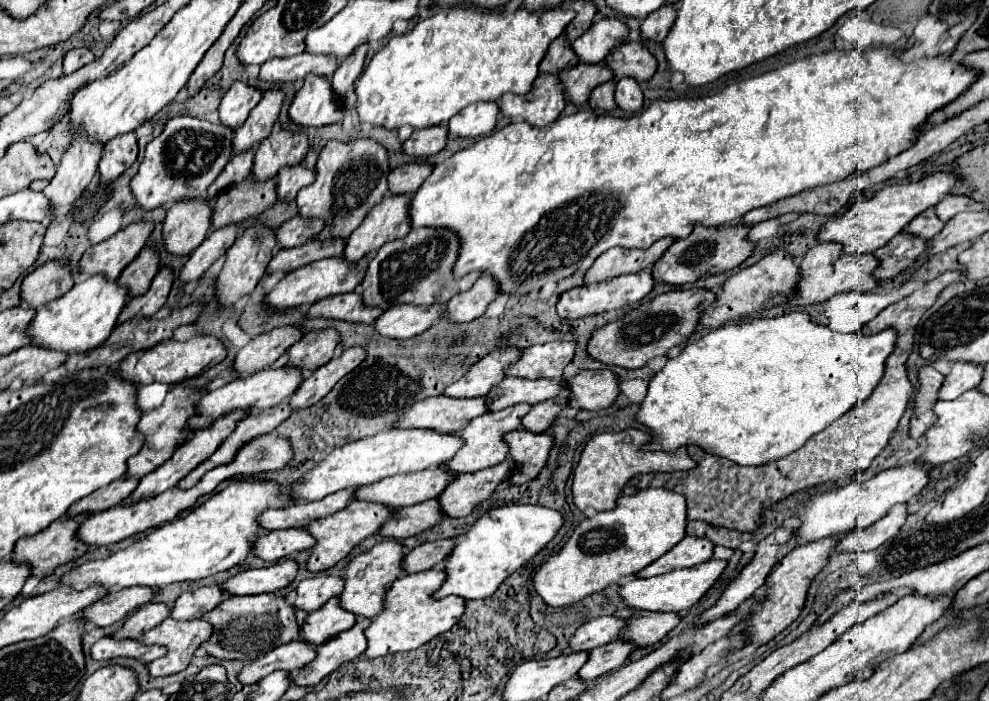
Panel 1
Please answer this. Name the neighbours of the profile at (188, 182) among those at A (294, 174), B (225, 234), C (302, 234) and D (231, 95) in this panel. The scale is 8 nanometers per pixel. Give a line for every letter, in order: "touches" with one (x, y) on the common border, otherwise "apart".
A: apart
B: apart
C: apart
D: touches (226, 126)

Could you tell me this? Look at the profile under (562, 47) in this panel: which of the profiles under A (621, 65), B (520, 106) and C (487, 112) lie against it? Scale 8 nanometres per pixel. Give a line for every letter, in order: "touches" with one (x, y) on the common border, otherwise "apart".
A: apart
B: touches (548, 72)
C: apart

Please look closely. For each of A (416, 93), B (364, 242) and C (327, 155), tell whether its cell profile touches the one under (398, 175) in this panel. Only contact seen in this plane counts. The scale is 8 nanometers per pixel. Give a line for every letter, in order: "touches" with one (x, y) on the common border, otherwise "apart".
A: apart
B: touches (399, 193)
C: touches (387, 181)

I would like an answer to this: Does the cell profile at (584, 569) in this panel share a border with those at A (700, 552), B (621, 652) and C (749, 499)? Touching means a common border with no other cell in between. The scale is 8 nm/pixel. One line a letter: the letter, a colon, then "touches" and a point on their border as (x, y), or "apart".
A: touches (661, 555)
B: apart
C: touches (675, 492)

